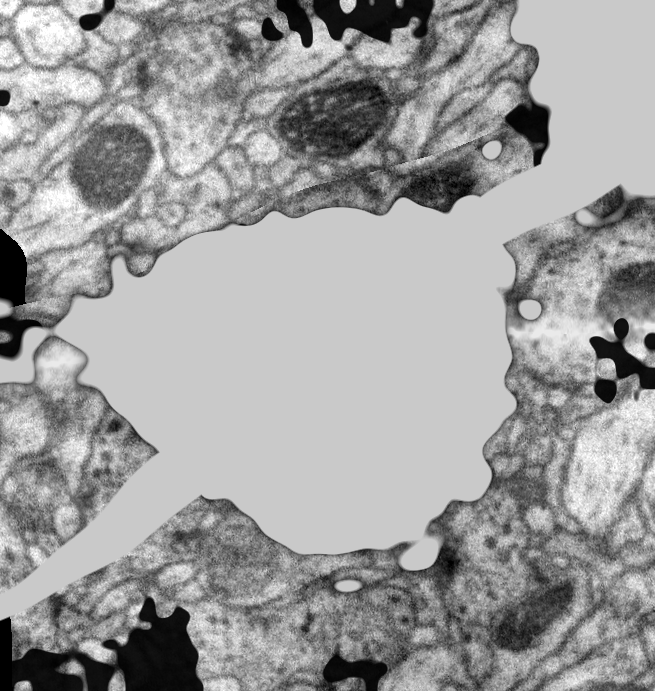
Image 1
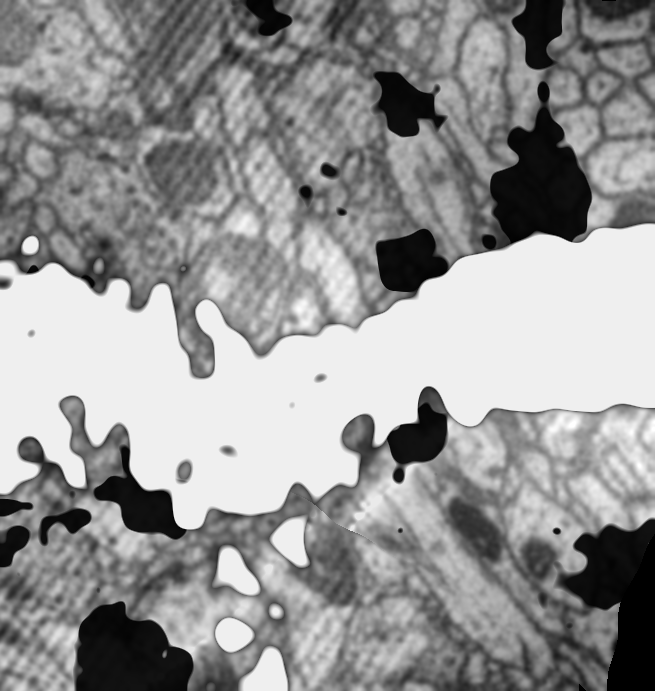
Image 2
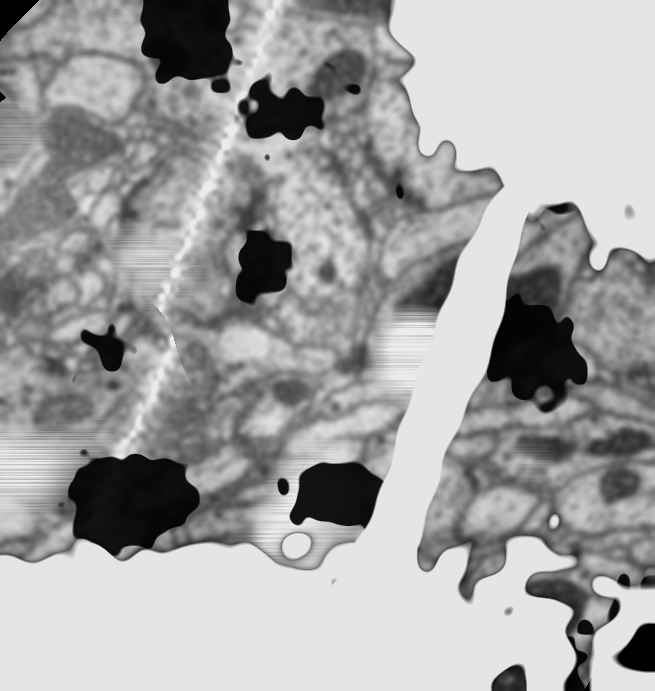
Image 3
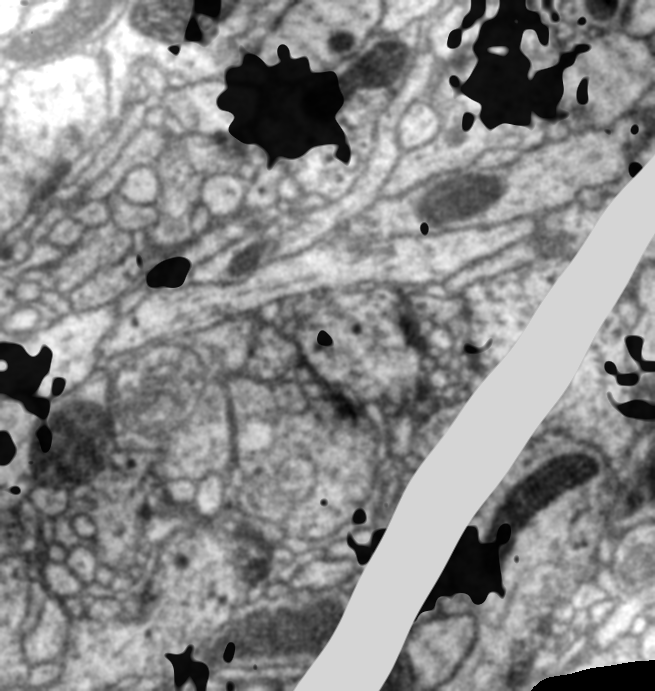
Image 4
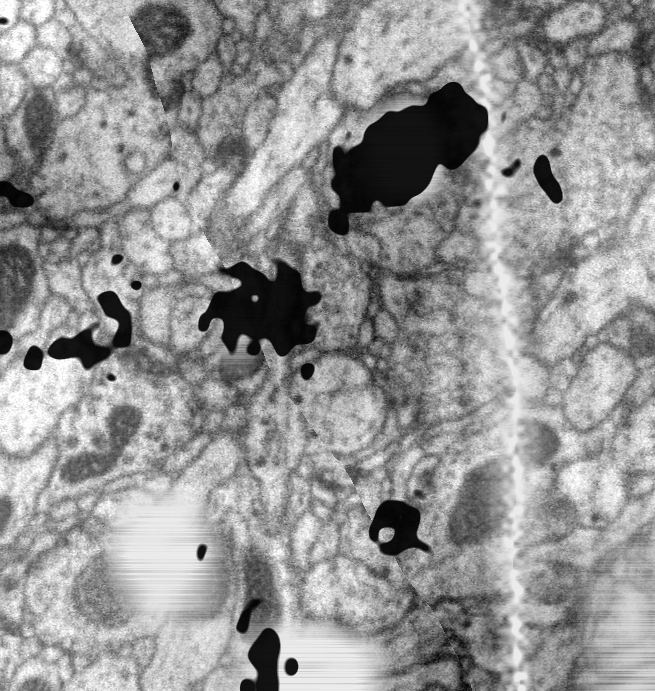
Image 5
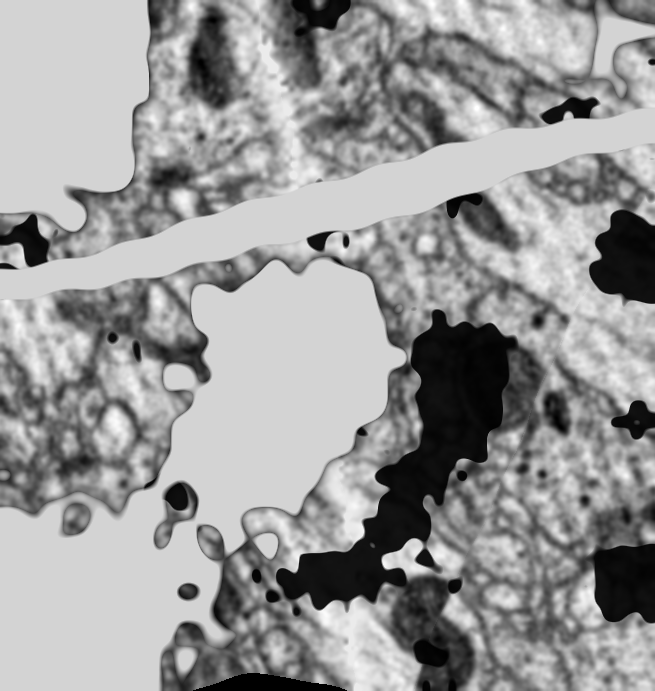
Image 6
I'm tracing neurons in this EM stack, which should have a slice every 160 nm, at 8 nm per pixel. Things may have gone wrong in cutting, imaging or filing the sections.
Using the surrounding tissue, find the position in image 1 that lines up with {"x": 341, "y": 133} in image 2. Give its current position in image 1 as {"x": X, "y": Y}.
{"x": 91, "y": 264}

